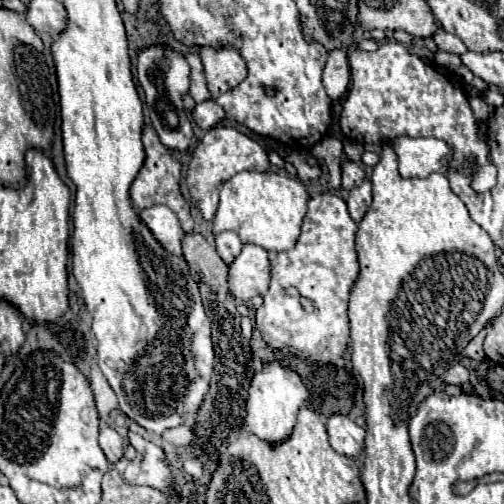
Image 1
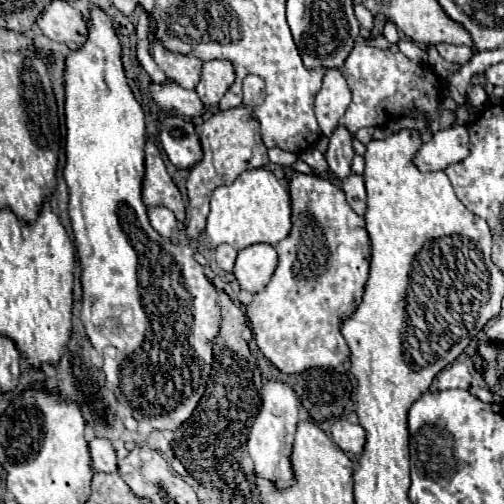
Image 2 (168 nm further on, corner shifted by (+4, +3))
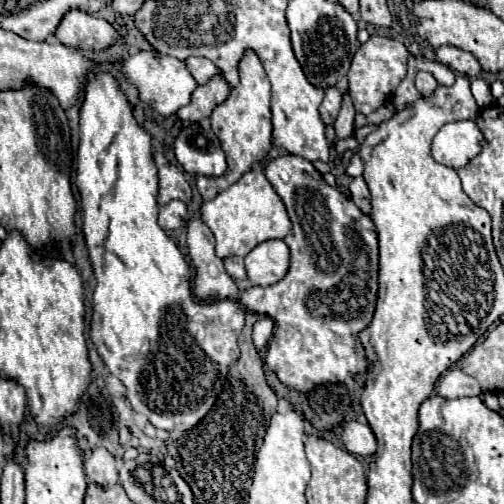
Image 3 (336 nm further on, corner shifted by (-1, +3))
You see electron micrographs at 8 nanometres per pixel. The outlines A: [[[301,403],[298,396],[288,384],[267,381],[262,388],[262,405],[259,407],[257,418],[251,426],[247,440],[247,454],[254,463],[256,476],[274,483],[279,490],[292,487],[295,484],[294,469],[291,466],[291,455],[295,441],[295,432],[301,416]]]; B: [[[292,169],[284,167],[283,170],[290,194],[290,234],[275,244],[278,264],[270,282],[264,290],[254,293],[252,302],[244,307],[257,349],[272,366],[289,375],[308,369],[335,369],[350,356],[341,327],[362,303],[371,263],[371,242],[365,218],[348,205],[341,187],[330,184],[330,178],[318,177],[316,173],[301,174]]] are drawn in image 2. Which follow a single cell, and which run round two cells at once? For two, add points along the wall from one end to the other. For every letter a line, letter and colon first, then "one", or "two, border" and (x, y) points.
A: one
B: one

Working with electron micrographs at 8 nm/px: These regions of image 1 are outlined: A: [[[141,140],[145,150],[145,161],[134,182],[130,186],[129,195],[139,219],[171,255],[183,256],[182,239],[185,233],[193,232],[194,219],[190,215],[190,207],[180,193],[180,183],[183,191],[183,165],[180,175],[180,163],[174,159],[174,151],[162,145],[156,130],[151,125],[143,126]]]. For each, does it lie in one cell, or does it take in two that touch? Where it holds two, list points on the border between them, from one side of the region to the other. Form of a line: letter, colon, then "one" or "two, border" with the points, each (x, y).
A: two, border (137, 211), (154, 204), (165, 204), (177, 216), (180, 226), (185, 232)

